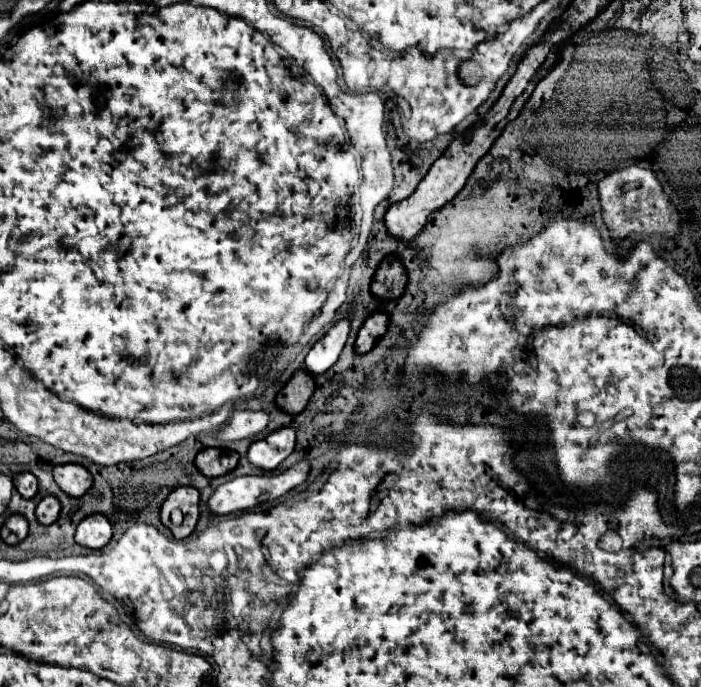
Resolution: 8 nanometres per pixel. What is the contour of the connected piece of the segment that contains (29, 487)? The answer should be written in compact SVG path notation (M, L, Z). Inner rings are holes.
M18 473L18 475L12 477L12 481L14 481L16 491L26 499L32 499L36 495L36 491L38 491L38 481L36 481L36 477L32 473Z

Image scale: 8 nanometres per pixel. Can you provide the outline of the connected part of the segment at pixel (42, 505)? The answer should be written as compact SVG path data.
M52 495L44 497L36 507L36 517L42 525L52 525L60 513L60 501Z

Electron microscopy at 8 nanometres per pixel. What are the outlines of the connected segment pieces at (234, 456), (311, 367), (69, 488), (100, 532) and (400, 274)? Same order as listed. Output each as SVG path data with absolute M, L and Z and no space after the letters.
M202 449L196 455L196 467L206 477L218 477L228 471L234 471L238 465L238 453L232 449Z
M350 317L336 321L332 329L320 341L316 341L310 353L306 355L306 369L312 375L320 375L326 369L330 369L338 361L340 351L344 349L344 343L348 339L348 333L350 333Z
M64 463L54 467L54 481L70 497L80 497L92 487L92 475L86 467L76 463Z
M90 515L84 521L80 521L76 529L76 543L90 547L90 549L102 549L112 539L112 525L102 515Z
M390 255L380 265L372 279L372 293L384 301L398 299L404 293L404 287L408 283L408 273L402 261L398 257Z

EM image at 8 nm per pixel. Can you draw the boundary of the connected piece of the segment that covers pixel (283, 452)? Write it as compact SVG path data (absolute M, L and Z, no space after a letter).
M280 427L266 439L254 441L248 449L248 459L256 467L272 471L294 451L294 445L296 445L296 431L292 427Z

